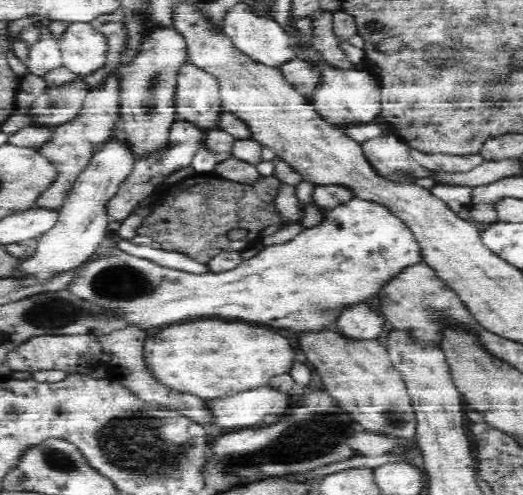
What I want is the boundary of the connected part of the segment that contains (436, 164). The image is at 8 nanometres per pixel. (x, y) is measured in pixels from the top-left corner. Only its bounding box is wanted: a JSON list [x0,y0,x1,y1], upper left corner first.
[411,149,486,171]

